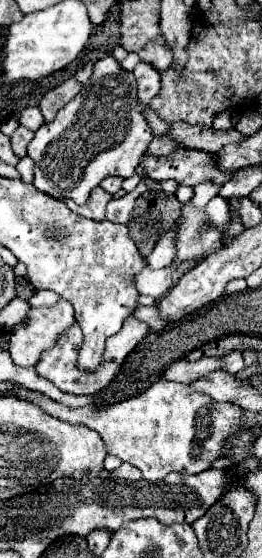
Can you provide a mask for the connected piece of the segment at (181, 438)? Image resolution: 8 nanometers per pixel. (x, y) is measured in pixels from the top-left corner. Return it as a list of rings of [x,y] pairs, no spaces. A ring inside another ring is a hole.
[[[163,379],[153,383],[145,393],[103,409],[95,405],[69,409],[45,394],[29,391],[23,386],[19,387],[18,394],[54,417],[63,417],[63,421],[83,423],[89,429],[95,429],[103,437],[107,453],[135,465],[147,481],[159,481],[171,471],[193,475],[209,469],[211,463],[219,457],[221,443],[231,433],[241,431],[239,423],[243,419],[239,405],[217,403],[207,395],[195,393],[183,383],[171,383]]]

